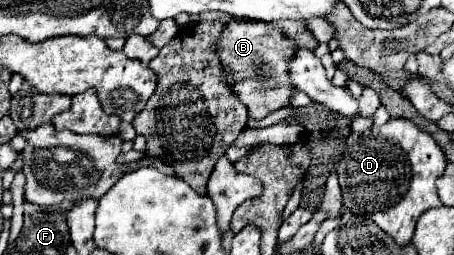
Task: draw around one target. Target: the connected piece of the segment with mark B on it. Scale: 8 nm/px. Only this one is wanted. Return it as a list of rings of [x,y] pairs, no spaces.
[[[231,20],[219,40],[221,64],[235,70],[237,86],[235,96],[247,106],[249,118],[265,118],[269,112],[287,106],[293,84],[287,76],[287,58],[293,54],[297,44],[287,40],[279,28],[269,28],[263,22]]]

